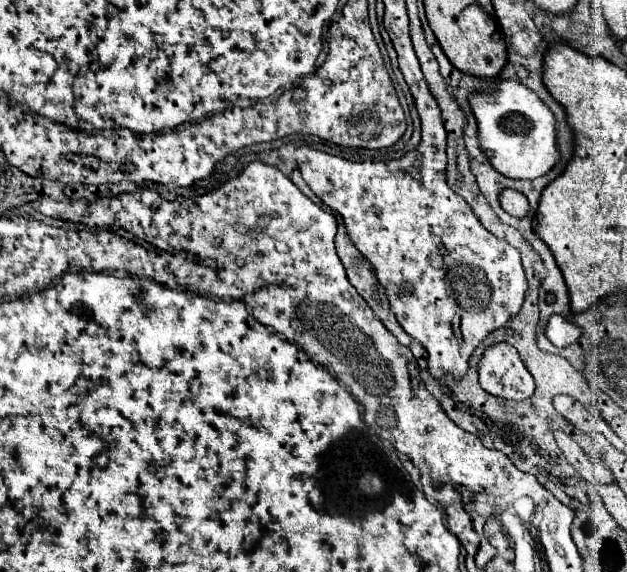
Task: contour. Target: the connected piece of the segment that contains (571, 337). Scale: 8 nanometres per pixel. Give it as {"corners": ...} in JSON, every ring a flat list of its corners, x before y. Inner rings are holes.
{"corners":[[552,316,544,334,554,346,570,346,574,340,580,338,580,328,566,322,562,316]]}

